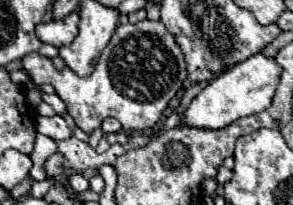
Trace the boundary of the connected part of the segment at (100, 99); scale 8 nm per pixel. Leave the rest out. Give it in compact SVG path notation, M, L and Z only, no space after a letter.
M142 20L138 24L120 24L102 50L102 56L90 76L78 76L68 66L58 70L50 58L38 52L22 58L24 68L30 72L34 84L52 84L56 94L64 100L68 114L76 126L92 134L106 118L116 118L124 130L150 130L166 110L168 102L184 86L188 78L184 54L162 22Z

